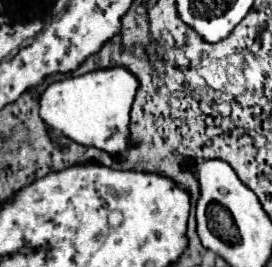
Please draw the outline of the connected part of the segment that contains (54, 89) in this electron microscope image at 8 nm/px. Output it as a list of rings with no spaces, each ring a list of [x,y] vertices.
[[[126,68],[94,70],[84,76],[70,76],[54,82],[40,98],[40,116],[56,132],[82,146],[94,146],[112,158],[136,146],[130,134],[130,108],[138,80]]]

